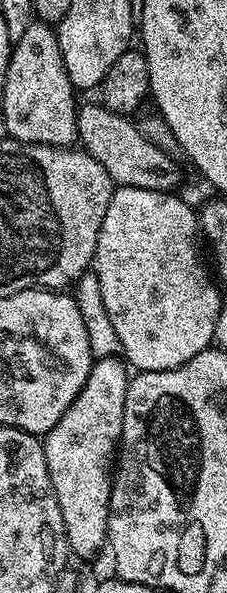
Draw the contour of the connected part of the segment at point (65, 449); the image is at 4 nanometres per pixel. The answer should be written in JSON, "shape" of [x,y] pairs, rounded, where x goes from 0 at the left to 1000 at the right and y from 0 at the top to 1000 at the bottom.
{"shape":[[[520,602],[405,609],[401,626],[339,675],[322,675],[322,681],[286,688],[286,702],[269,702],[269,708],[251,708],[251,715],[233,715],[233,722],[185,740],[198,782],[216,789],[216,809],[233,816],[251,850],[269,850],[295,926],[326,939],[335,934],[348,941],[419,941],[449,927],[458,933],[471,921],[471,879],[480,877],[471,752],[507,752],[515,688],[542,688],[542,658],[559,653],[564,642],[564,619]]]}

